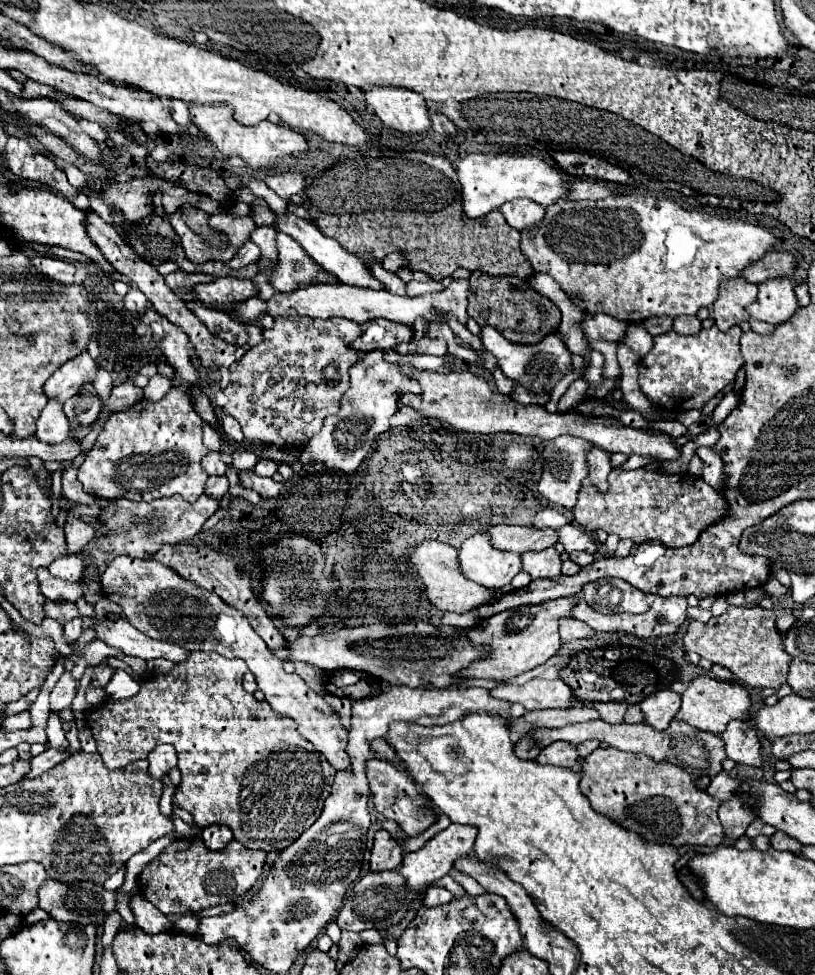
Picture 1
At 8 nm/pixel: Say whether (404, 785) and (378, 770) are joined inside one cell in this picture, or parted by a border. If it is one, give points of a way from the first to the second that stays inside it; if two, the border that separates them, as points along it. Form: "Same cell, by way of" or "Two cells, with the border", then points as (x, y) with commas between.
Same cell, by way of (390, 778)

